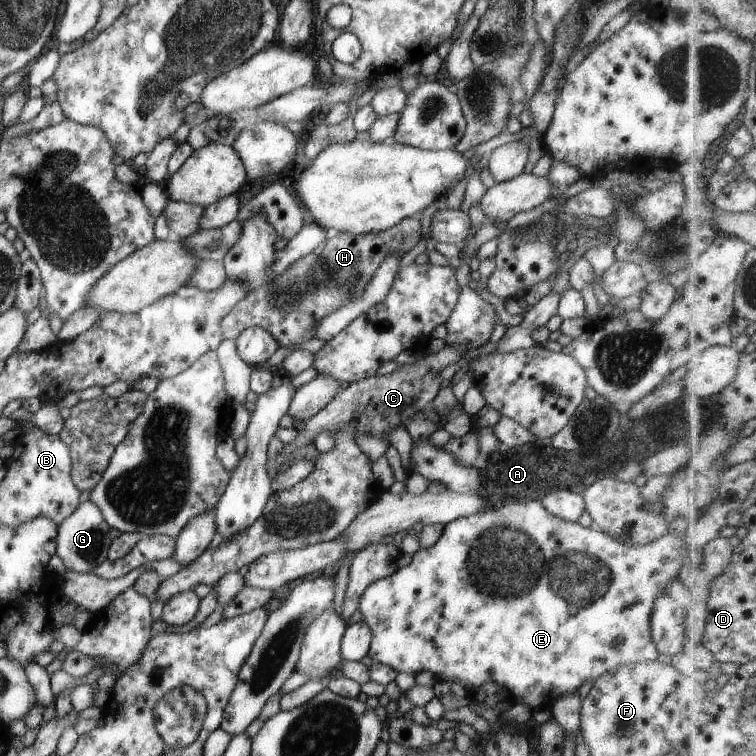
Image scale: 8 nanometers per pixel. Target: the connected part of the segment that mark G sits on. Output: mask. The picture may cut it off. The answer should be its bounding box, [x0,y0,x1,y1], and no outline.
[54,499,112,574]

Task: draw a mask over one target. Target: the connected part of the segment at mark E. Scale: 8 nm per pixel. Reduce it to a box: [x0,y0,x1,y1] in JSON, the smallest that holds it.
[358,500,698,709]

